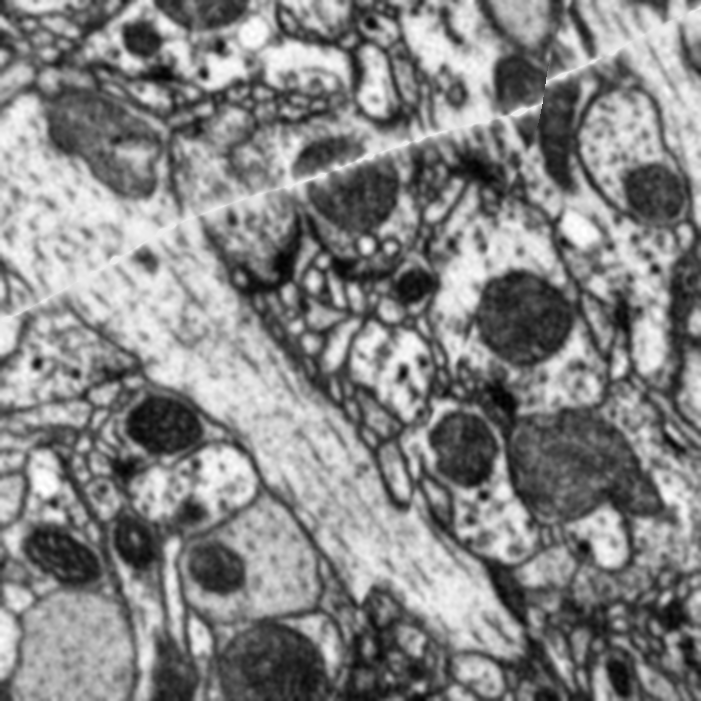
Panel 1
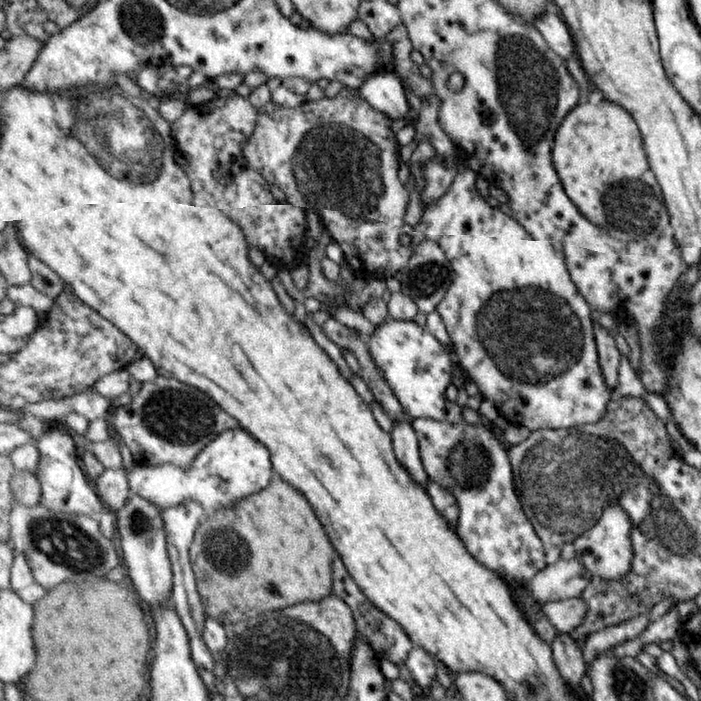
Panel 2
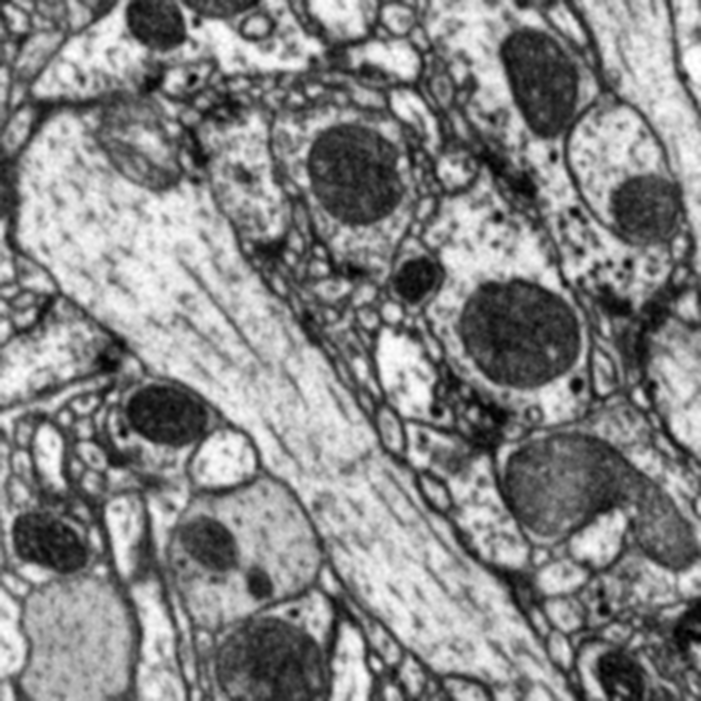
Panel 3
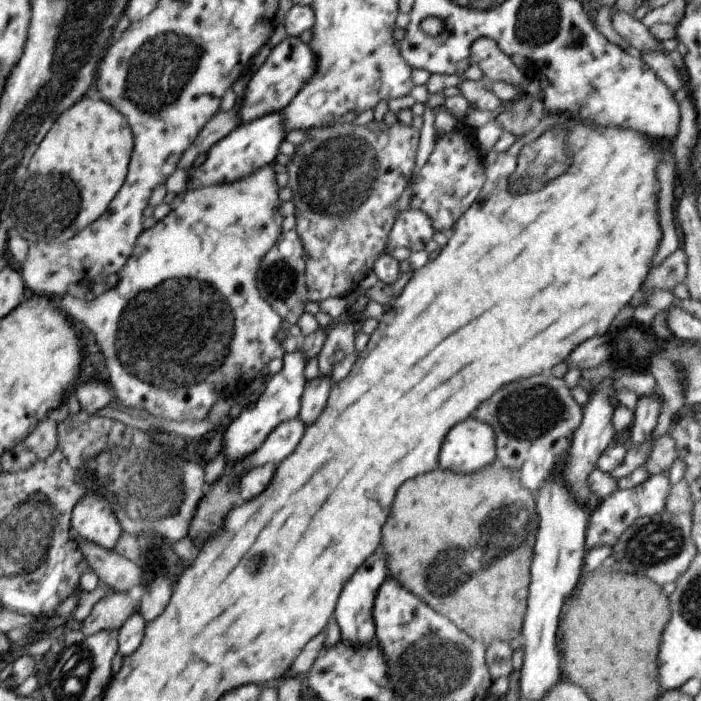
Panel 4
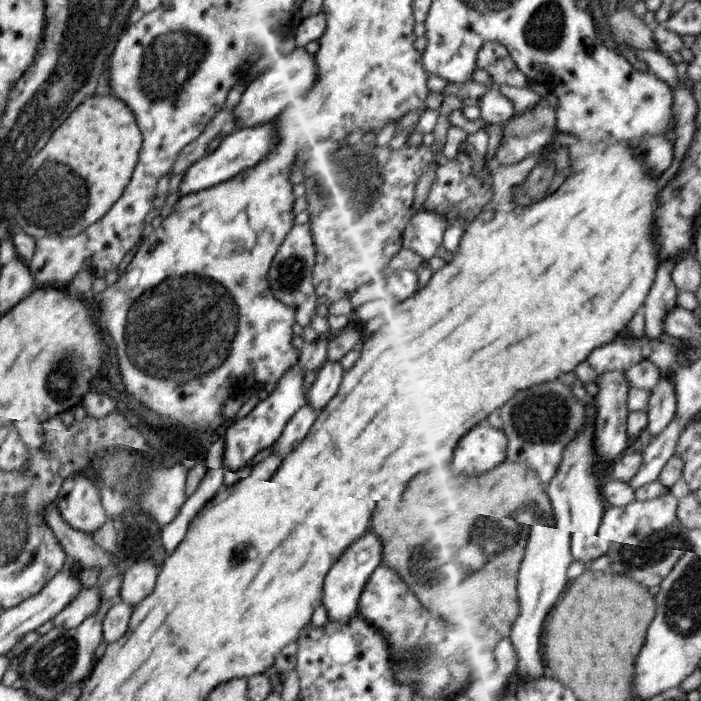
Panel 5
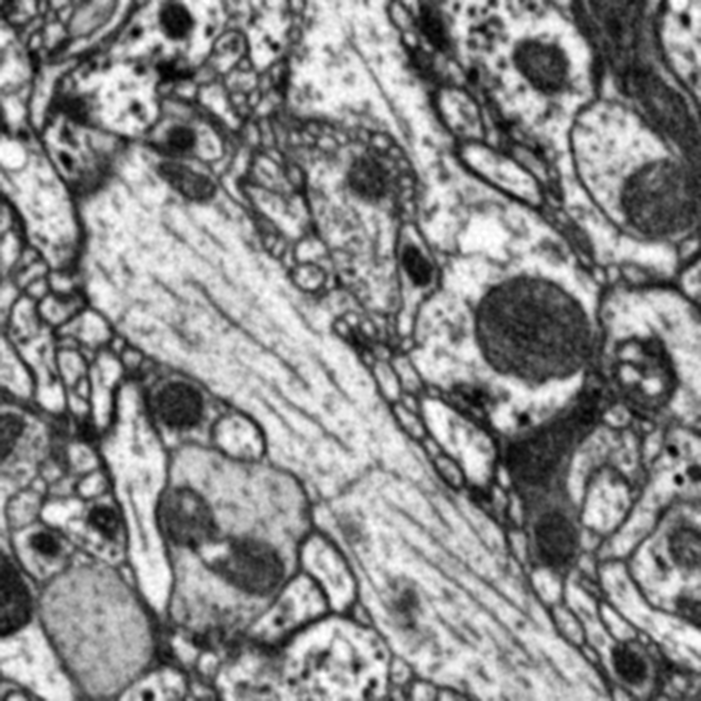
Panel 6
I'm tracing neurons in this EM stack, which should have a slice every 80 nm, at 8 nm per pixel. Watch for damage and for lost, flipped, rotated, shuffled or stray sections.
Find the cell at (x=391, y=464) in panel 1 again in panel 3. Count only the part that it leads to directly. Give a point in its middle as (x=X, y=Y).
(x=392, y=427)

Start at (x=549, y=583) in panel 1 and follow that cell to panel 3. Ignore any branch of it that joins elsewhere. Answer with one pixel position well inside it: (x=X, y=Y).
(x=565, y=577)

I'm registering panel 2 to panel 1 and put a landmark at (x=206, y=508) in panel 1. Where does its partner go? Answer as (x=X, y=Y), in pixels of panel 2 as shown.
(x=217, y=499)

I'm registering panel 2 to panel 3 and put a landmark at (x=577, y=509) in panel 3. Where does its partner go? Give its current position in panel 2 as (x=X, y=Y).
(x=590, y=509)

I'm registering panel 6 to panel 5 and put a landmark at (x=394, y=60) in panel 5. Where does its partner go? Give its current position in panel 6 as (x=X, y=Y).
(x=320, y=51)

